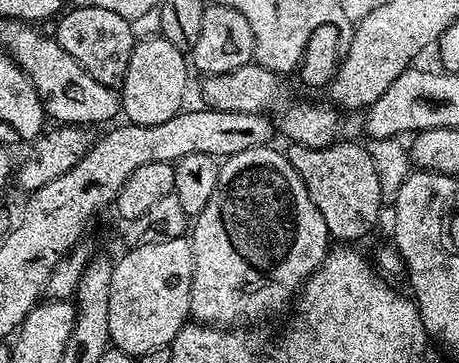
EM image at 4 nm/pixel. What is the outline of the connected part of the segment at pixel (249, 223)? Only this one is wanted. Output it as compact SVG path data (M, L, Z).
M270 144L237 151L219 166L217 187L201 211L193 219L189 240L193 251L193 287L191 317L196 322L216 327L239 327L243 321L263 321L292 304L293 298L317 271L329 252L329 234L317 203L309 199L309 191L293 171L286 152L271 149Z

